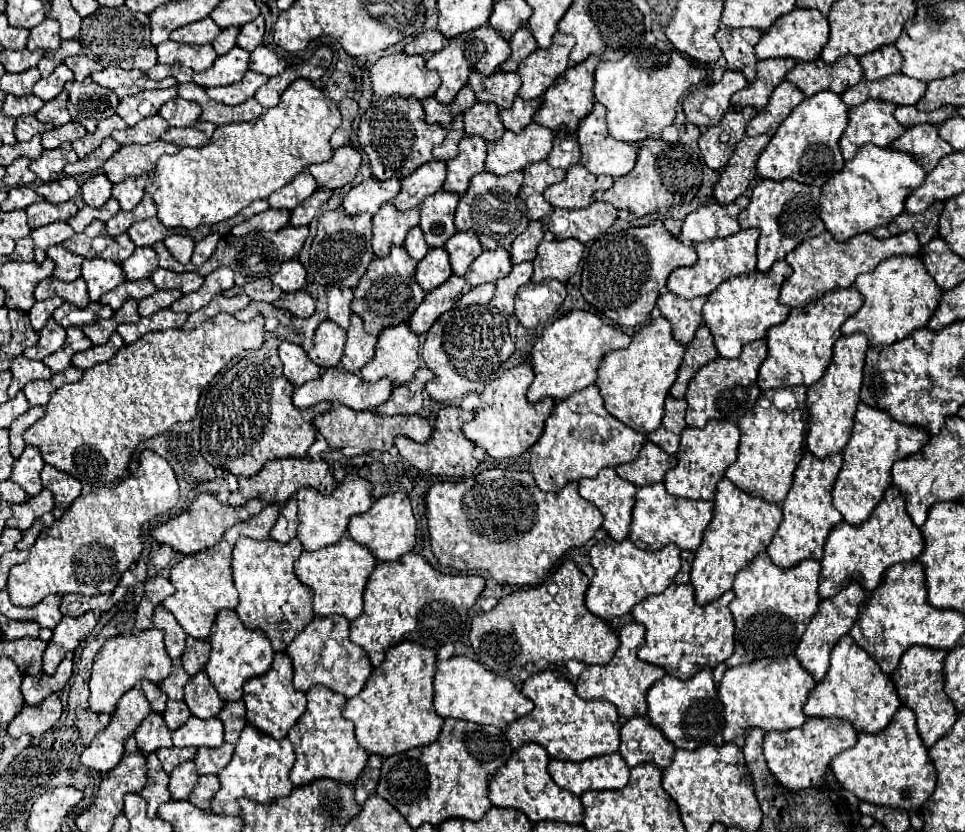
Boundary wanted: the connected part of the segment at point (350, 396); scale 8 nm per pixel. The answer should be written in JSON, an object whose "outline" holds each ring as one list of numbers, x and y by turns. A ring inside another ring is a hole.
{"outline":[[332,367,332,369,324,369,318,379,308,381,302,387,294,389,292,403,298,409,306,409,306,407,312,407,312,405,316,405,320,401,330,401,330,403,338,401,340,405,346,405,346,407,350,407,354,411,374,411,374,407,388,401,390,393,392,393,392,383,388,379,380,379,376,383,366,383,356,373,348,373,348,371,340,369,340,367]]}

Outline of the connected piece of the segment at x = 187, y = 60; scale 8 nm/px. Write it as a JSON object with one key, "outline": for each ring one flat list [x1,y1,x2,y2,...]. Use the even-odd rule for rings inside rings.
{"outline":[[166,41,158,45,158,63,184,65,194,71,208,69,216,57,218,55,210,45,184,45,174,41]]}

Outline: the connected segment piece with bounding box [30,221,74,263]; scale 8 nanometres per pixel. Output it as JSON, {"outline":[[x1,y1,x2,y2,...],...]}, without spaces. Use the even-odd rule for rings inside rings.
{"outline":[[52,223,52,225,44,225,40,229,32,231,32,239,34,239,34,261,42,263,46,259,46,249,52,245,60,245,62,241,70,239,74,235,74,229,68,223]]}

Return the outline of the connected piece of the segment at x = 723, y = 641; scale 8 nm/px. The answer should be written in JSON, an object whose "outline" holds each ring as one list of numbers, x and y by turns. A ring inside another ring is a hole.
{"outline":[[670,585,660,595,650,595,632,609,636,623,646,627,646,643,638,651,638,657,646,663,664,667,668,675,680,675,678,663,686,659,696,667,716,667,724,663,734,651,734,619,728,603,734,599,732,591,726,591,720,599,708,605,696,605,692,585]]}

